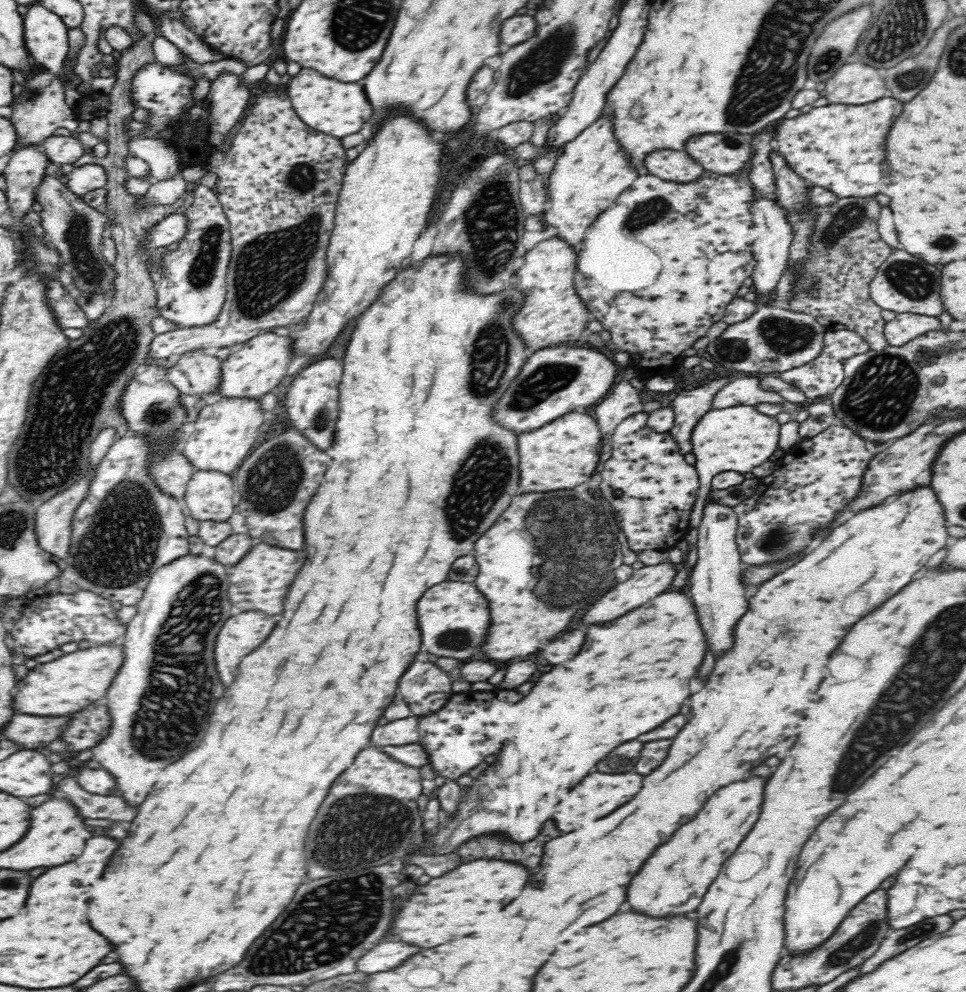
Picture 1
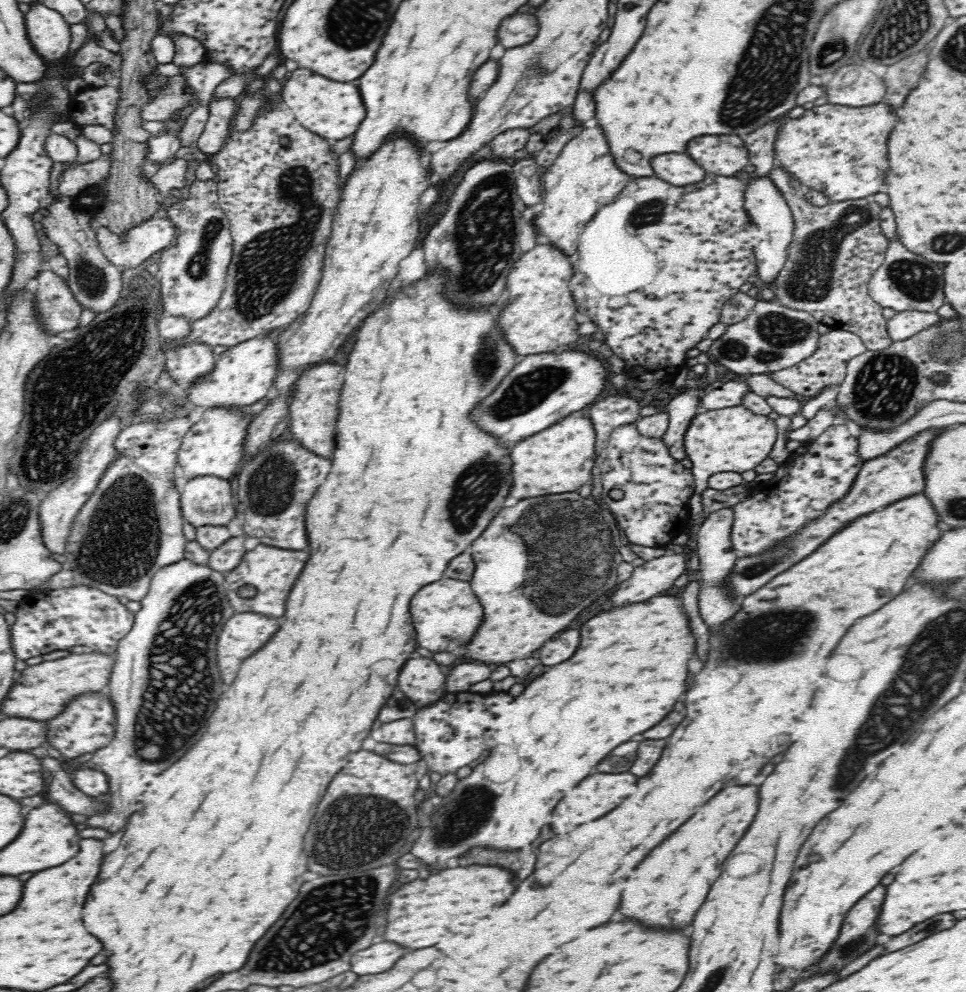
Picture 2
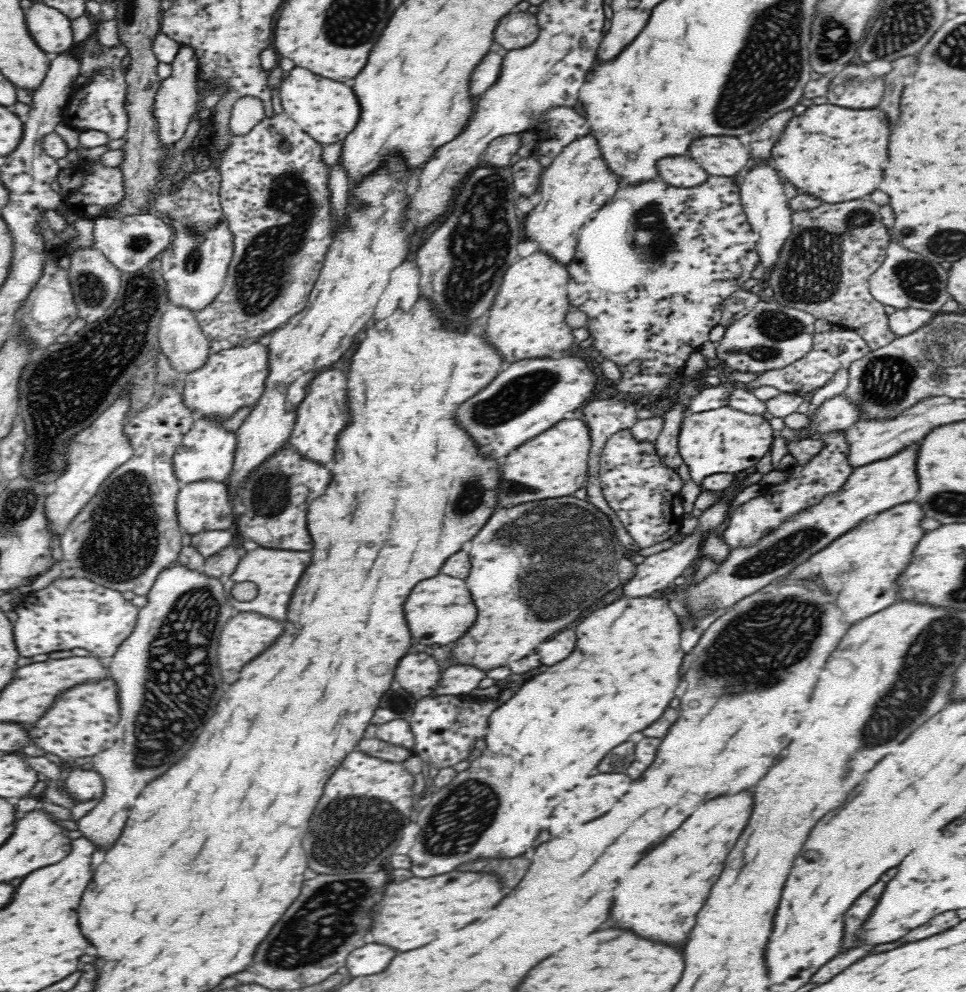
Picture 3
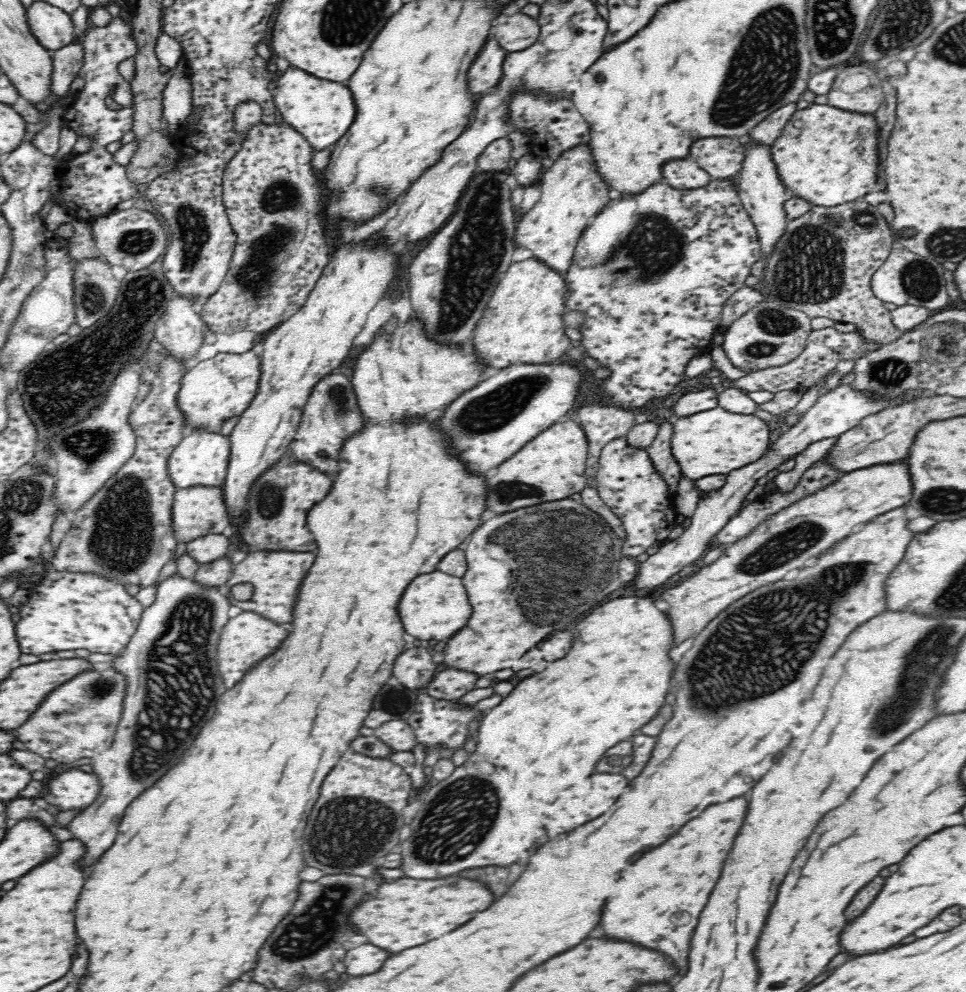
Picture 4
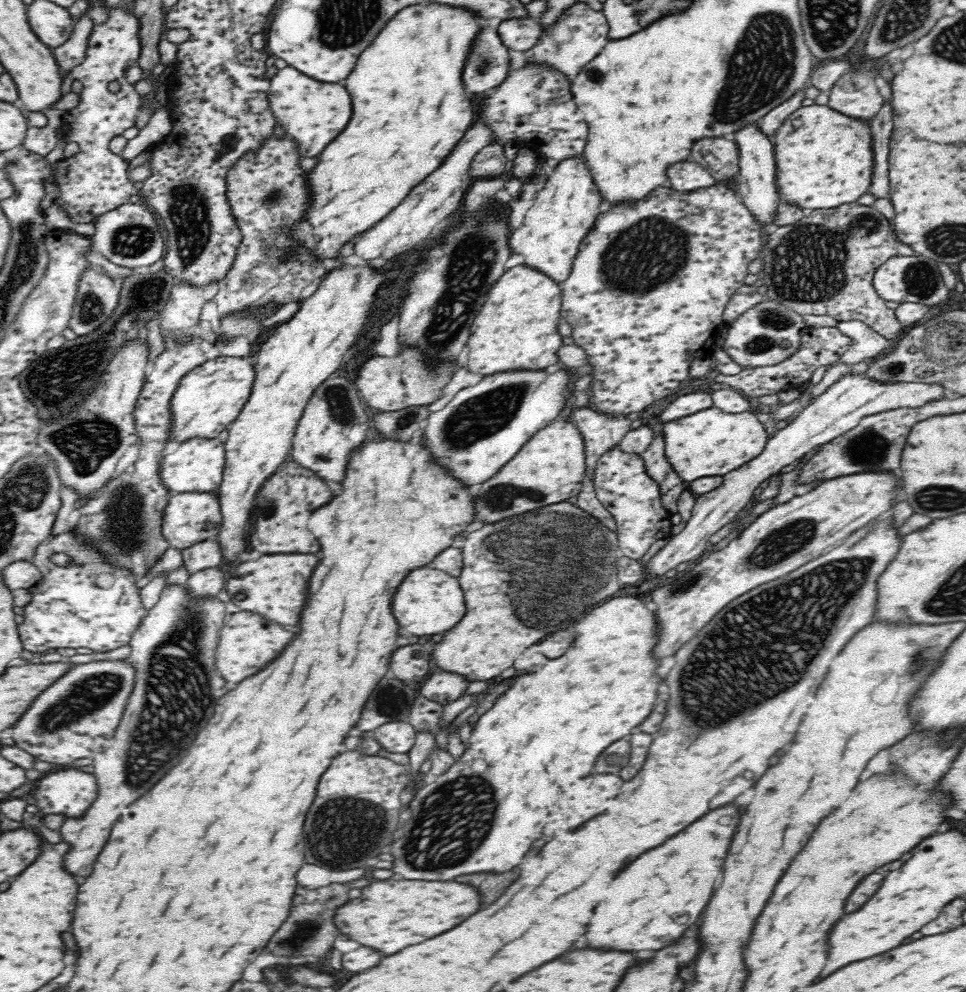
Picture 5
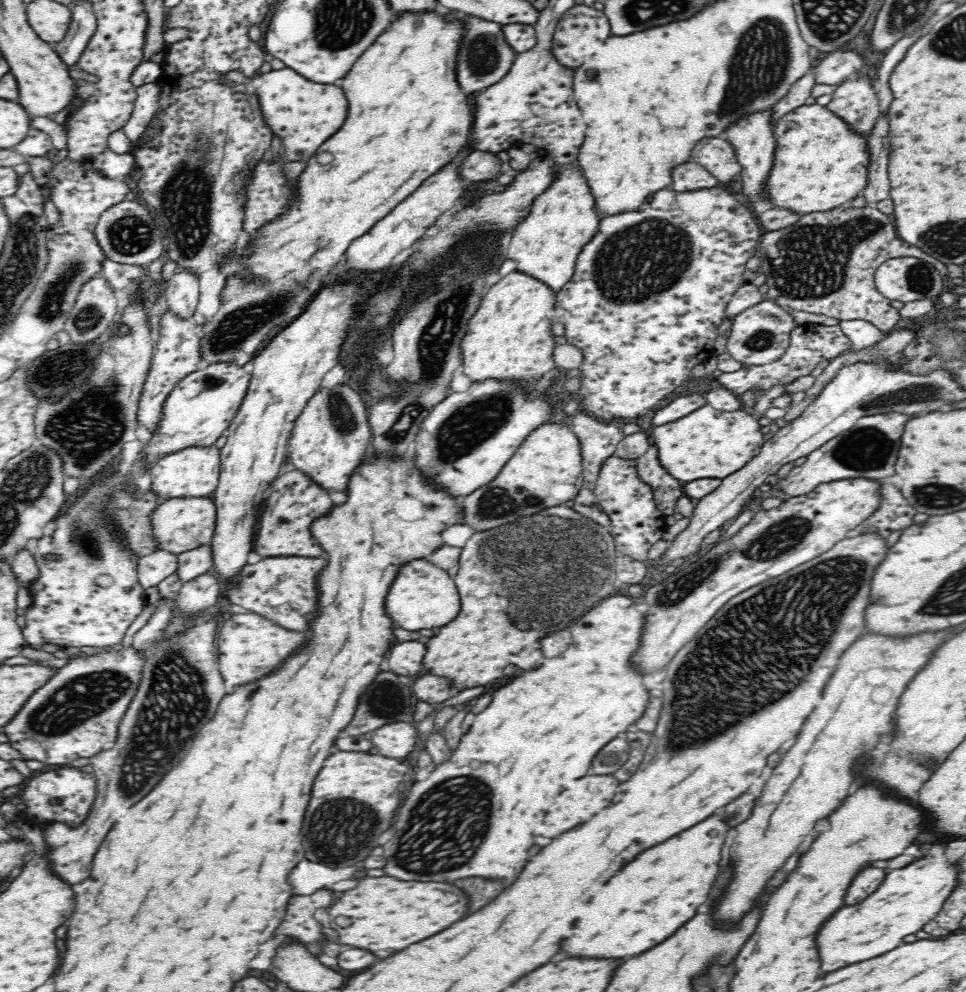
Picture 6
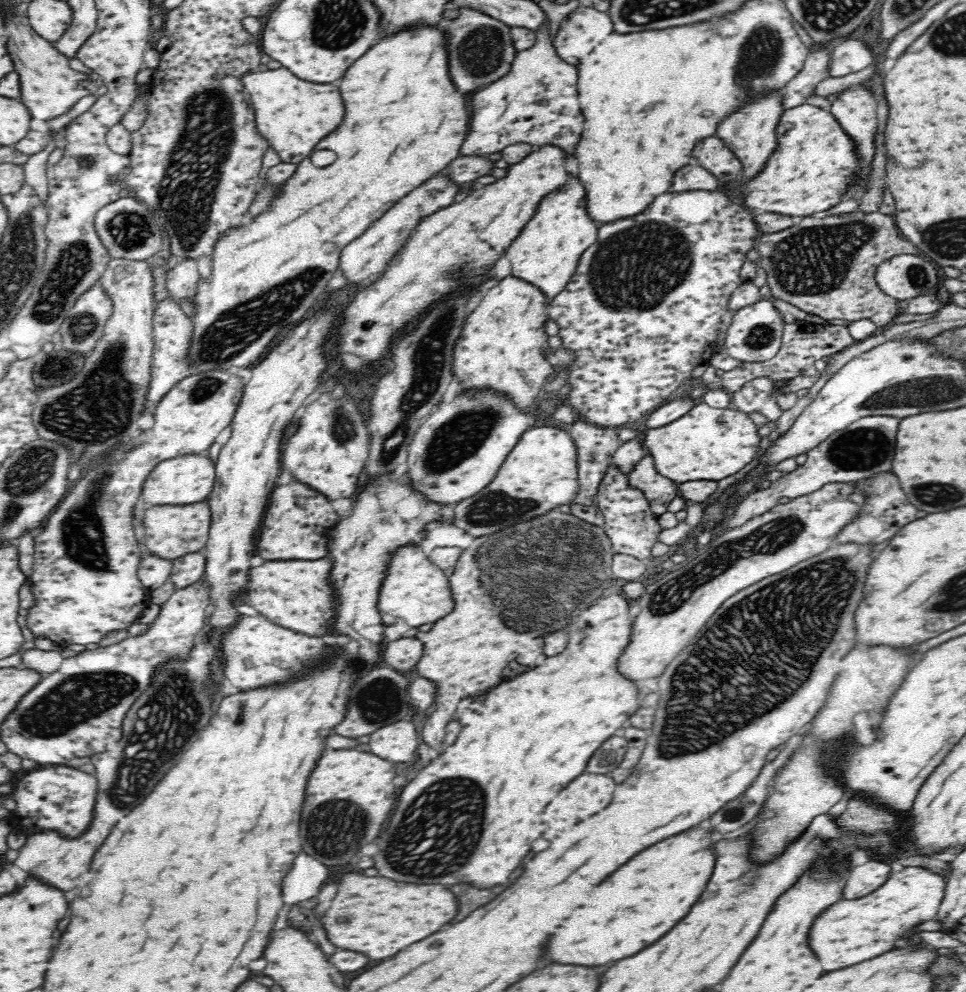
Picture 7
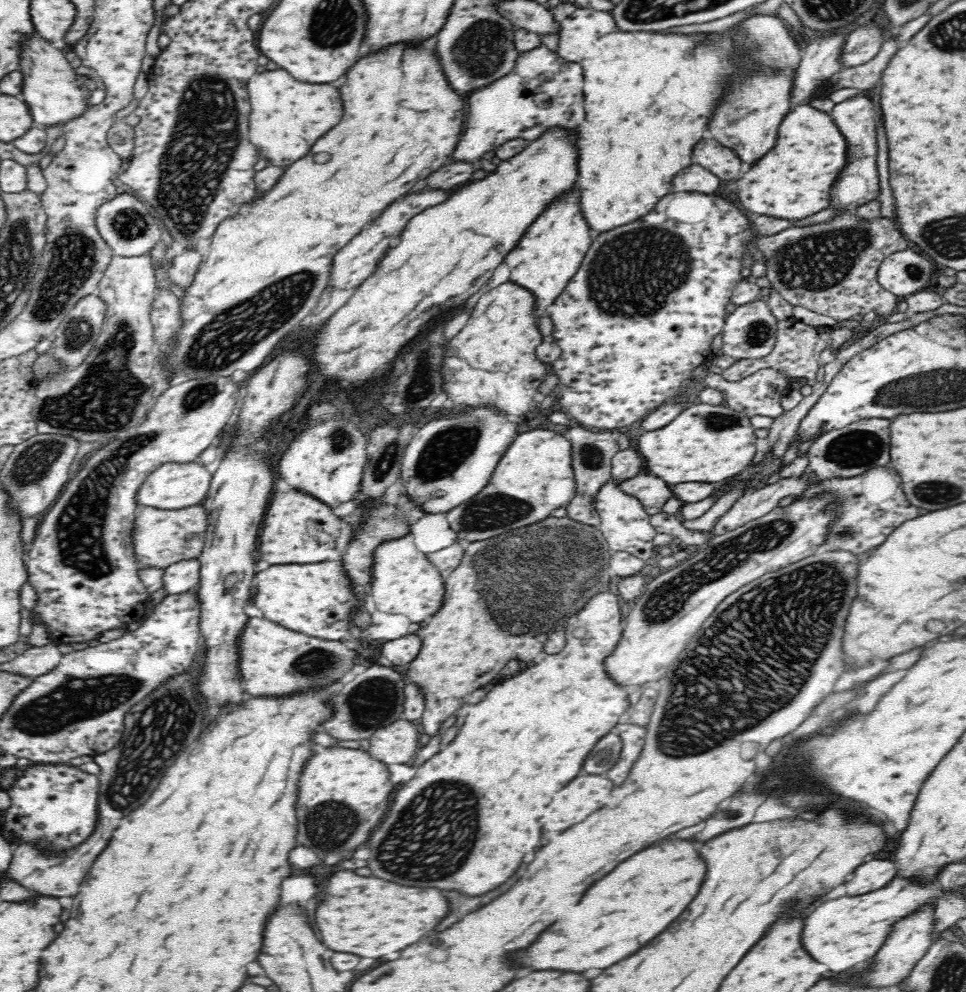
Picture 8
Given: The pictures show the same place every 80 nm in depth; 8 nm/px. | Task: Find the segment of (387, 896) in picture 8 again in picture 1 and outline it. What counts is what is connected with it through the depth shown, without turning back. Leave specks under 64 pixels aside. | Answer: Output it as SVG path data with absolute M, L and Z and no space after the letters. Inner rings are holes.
M480 858L468 864L461 864L456 870L440 878L432 878L426 886L416 888L414 896L410 896L406 902L400 902L392 932L400 936L400 940L422 948L434 948L438 944L450 942L452 936L458 932L456 930L458 914L486 912L488 904L498 904L498 910L502 910L506 904L520 896L528 878L530 870L516 862Z

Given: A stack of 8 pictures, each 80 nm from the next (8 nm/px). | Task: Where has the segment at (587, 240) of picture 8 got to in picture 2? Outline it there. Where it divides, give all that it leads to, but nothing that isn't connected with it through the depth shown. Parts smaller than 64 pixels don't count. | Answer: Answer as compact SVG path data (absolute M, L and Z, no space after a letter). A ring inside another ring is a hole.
M597 124L594 127L583 127L580 132L569 140L560 154L554 159L554 164L547 168L543 174L543 195L542 204L544 208L540 210L534 220L534 226L538 236L551 242L566 254L571 255L577 251L579 235L583 231L585 224L603 207L617 199L618 193L630 184L630 178L634 177L626 174L615 163L614 155L611 154L610 145L607 144L606 135L603 128Z

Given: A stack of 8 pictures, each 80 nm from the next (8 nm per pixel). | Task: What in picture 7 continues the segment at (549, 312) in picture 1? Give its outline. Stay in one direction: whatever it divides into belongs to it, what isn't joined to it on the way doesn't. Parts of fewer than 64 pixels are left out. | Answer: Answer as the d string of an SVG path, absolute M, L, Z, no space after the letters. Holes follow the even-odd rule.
M508 276L492 288L478 308L466 318L462 338L454 348L454 374L466 390L491 388L510 398L516 407L526 409L537 401L544 384L557 372L548 356L546 322L549 318L550 298L528 284L526 280Z

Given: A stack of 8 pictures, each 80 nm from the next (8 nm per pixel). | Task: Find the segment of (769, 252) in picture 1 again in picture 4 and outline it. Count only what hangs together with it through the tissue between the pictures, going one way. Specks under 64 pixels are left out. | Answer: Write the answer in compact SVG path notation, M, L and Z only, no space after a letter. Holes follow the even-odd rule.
M758 144L748 146L748 152L745 152L745 159L736 186L738 186L737 191L739 192L741 206L748 214L752 226L756 226L754 230L758 230L760 246L762 246L762 252L764 252L761 256L768 258L770 256L768 252L774 250L776 243L786 232L789 221L784 210L786 188L782 186L776 164L770 158L770 148L764 148L764 146L758 146Z

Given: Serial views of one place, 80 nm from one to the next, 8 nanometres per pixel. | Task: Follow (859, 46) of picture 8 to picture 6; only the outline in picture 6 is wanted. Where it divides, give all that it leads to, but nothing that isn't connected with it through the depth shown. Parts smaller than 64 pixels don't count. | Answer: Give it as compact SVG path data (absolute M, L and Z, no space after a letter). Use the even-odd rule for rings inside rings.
M838 50L826 54L814 67L814 82L820 85L838 85L851 75L859 74L864 60L854 51Z

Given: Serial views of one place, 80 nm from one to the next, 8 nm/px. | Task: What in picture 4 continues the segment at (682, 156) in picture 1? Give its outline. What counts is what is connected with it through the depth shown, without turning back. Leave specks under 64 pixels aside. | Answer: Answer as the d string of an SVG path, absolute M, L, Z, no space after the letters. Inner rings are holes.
M670 160L670 164L662 168L662 174L670 186L682 190L706 187L711 178L696 162L690 160Z

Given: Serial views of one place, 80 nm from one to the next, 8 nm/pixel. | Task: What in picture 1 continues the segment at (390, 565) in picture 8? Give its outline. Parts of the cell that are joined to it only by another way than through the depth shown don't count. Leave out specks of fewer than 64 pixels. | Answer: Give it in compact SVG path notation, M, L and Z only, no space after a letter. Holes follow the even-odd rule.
M448 580L430 588L418 600L418 624L422 630L422 650L456 660L468 660L482 650L490 628L490 606L474 583Z

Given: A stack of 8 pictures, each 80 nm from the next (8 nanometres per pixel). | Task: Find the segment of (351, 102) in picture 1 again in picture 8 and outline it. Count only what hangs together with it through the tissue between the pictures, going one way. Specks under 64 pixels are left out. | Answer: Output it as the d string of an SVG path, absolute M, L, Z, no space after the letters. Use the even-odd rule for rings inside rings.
M268 70L254 74L248 82L248 94L250 94L250 104L252 104L252 114L250 114L250 142L256 144L262 152L262 158L268 158L274 166L290 166L302 156L310 154L312 144L324 136L334 124L340 122L342 118L342 100L340 92L330 86L330 84L304 84L294 80L286 70Z

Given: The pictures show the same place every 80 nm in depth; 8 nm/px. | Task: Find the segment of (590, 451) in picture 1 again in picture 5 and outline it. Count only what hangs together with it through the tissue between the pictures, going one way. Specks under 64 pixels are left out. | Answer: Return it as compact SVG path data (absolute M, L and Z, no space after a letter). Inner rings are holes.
M552 422L536 432L526 446L486 482L472 488L476 496L476 516L484 522L498 522L514 514L564 502L582 490L586 468L583 436L570 422Z

